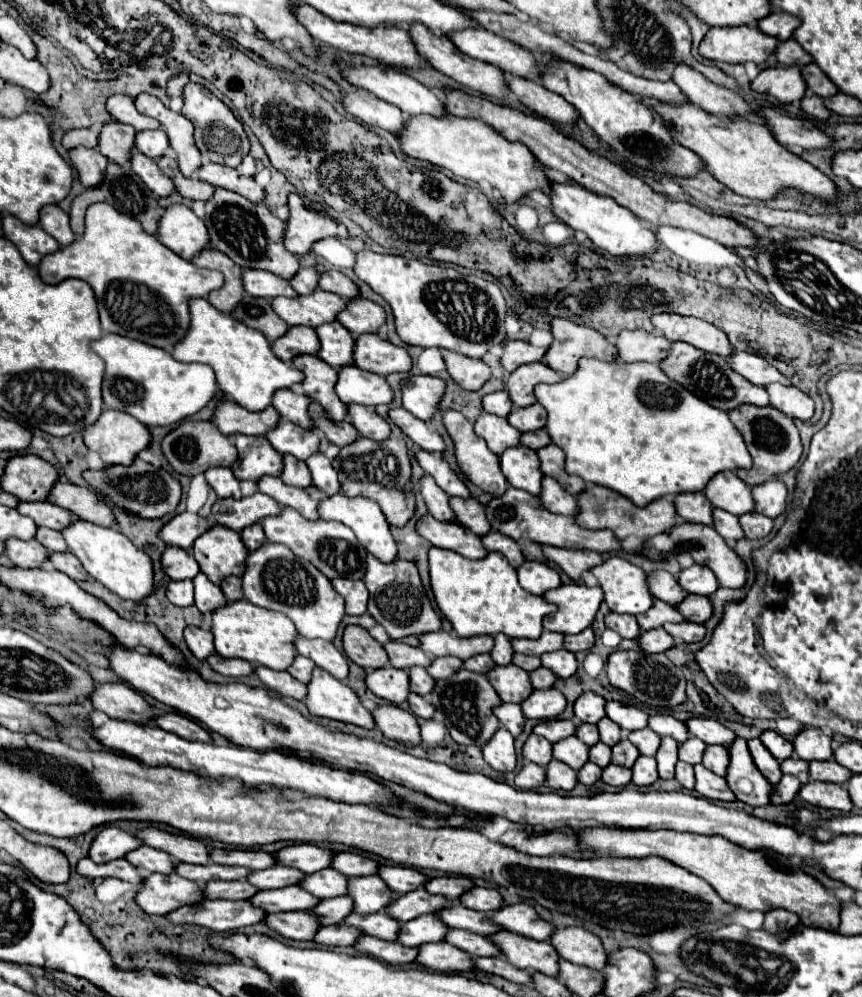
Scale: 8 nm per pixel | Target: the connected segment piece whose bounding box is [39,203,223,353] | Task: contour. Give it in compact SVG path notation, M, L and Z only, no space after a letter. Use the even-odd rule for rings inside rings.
M95 203L87 209L85 233L81 235L81 239L73 241L65 249L59 249L57 253L43 257L39 265L39 275L49 285L55 285L63 279L87 281L97 297L103 333L115 333L129 339L137 339L147 345L165 349L169 353L179 341L183 341L183 337L189 331L189 301L195 297L207 297L211 291L223 287L221 273L215 273L211 269L201 269L191 261L183 261L177 253L171 253L171 249L167 249L163 243L153 241L153 235L149 235L139 221L123 213L117 213L107 203Z

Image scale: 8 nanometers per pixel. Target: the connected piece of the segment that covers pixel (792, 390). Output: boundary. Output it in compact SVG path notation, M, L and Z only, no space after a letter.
M771 385L767 387L769 393L769 401L775 409L783 411L785 415L791 415L793 419L801 419L801 421L809 421L815 413L815 403L813 399L799 391L797 387L785 387L785 385Z

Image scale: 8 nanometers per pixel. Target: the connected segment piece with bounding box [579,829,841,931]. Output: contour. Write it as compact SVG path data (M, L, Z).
M583 829L579 839L597 849L609 851L613 857L663 857L693 875L705 879L723 901L747 909L747 911L771 911L771 909L787 909L799 915L801 925L819 927L827 931L839 929L839 913L841 901L831 895L813 875L805 873L801 867L793 865L787 857L771 851L771 849L745 849L735 845L719 835L695 835L695 833L679 833L679 831L641 831L641 829Z

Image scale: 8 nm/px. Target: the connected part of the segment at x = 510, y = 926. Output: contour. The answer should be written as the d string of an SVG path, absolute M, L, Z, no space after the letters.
M517 903L517 905L505 905L503 909L497 909L491 919L499 925L503 925L507 931L515 931L519 935L537 939L537 941L547 941L551 939L555 925L541 919L537 911L527 905L527 903Z

